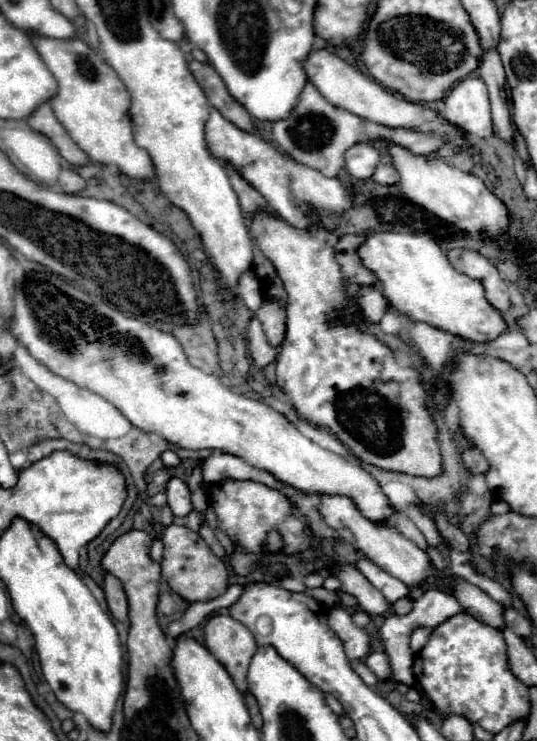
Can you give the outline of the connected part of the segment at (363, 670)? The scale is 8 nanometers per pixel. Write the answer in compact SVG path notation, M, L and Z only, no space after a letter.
M359 662L359 664L355 666L355 672L359 674L359 678L361 678L367 686L371 686L371 688L373 688L373 686L377 684L377 676L375 676L375 674L373 674L373 672L363 664L363 662Z

